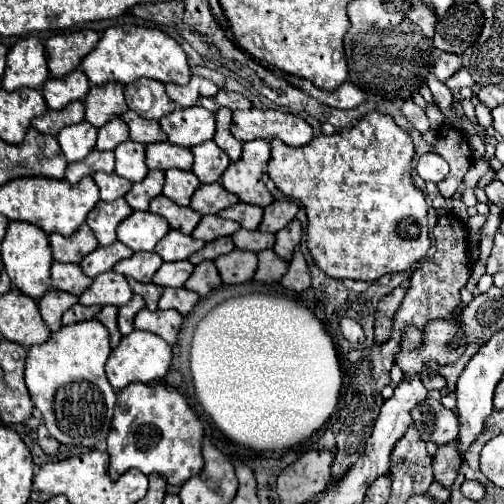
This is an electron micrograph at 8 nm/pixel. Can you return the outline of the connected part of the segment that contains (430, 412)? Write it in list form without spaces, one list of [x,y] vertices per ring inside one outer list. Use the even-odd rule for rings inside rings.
[[[427,398],[427,402],[415,406],[413,418],[415,418],[415,428],[419,430],[425,442],[431,440],[437,446],[443,446],[455,440],[459,434],[457,416],[451,410],[447,410],[439,400]]]

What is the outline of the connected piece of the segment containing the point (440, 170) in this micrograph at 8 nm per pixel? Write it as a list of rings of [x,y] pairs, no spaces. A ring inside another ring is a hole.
[[[427,152],[417,162],[417,174],[427,182],[439,182],[449,174],[449,164],[439,154]]]

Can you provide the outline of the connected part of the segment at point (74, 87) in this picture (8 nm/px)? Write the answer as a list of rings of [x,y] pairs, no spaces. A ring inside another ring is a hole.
[[[81,70],[67,74],[67,78],[49,78],[43,84],[43,98],[51,110],[63,110],[69,102],[85,100],[89,92],[89,80]]]

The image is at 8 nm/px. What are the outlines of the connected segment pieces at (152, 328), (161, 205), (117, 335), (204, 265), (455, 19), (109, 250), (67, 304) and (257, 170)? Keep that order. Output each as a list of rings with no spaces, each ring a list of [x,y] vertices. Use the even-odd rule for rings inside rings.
[[[143,308],[135,316],[135,330],[147,330],[147,332],[159,334],[165,342],[169,342],[173,346],[177,342],[181,322],[183,322],[183,316],[175,310],[155,310],[155,312],[151,312],[151,310]]]
[[[157,196],[151,200],[151,212],[167,218],[167,222],[171,224],[171,228],[177,228],[181,230],[183,234],[191,234],[195,230],[195,226],[199,224],[201,220],[201,214],[195,212],[193,208],[185,208],[185,206],[179,206],[175,202],[171,202],[167,196]]]
[[[103,306],[103,310],[97,314],[97,320],[109,330],[111,334],[111,346],[119,346],[121,342],[121,332],[117,328],[117,308],[115,306]]]
[[[211,260],[197,264],[195,272],[185,282],[185,288],[197,292],[199,296],[207,296],[209,292],[213,292],[219,286],[221,286],[221,276],[217,272],[215,262],[211,262]]]
[[[477,2],[453,4],[437,22],[435,48],[451,54],[463,54],[479,38],[483,22],[485,16]]]
[[[113,242],[111,246],[99,246],[91,254],[87,254],[87,258],[83,258],[83,262],[79,266],[83,268],[83,272],[89,278],[95,278],[101,272],[113,270],[113,266],[119,260],[125,260],[125,258],[131,258],[131,256],[133,256],[133,250],[131,248],[127,248],[121,242]]]
[[[49,290],[41,300],[39,300],[39,310],[43,320],[47,322],[47,326],[51,328],[51,332],[59,330],[61,324],[61,316],[65,310],[69,310],[71,306],[77,304],[77,296],[63,292],[63,290]]]
[[[251,140],[243,144],[243,156],[239,162],[229,164],[221,184],[225,190],[237,194],[241,202],[255,206],[269,206],[273,202],[271,192],[263,182],[263,168],[269,160],[271,146],[265,140]]]

